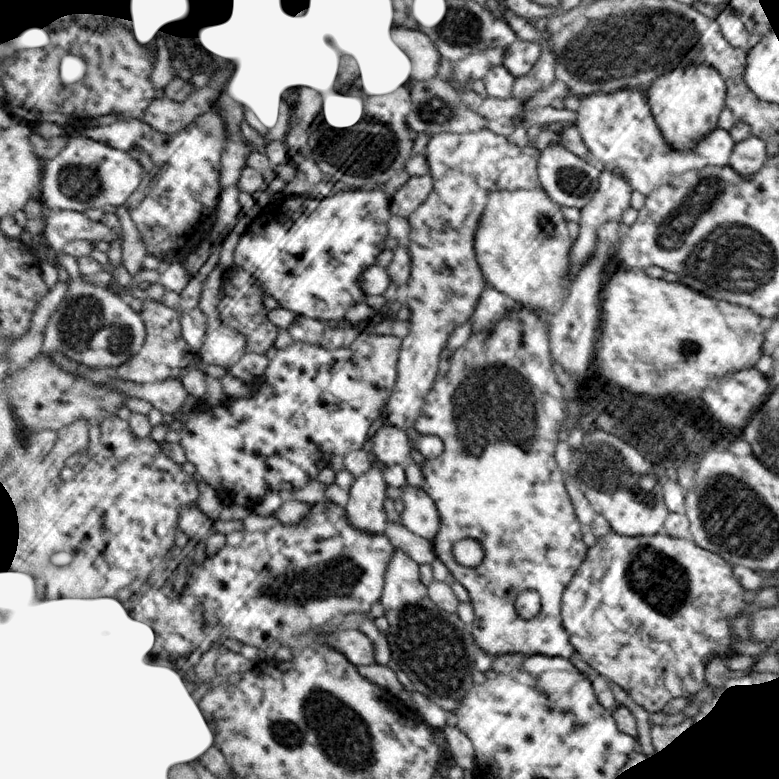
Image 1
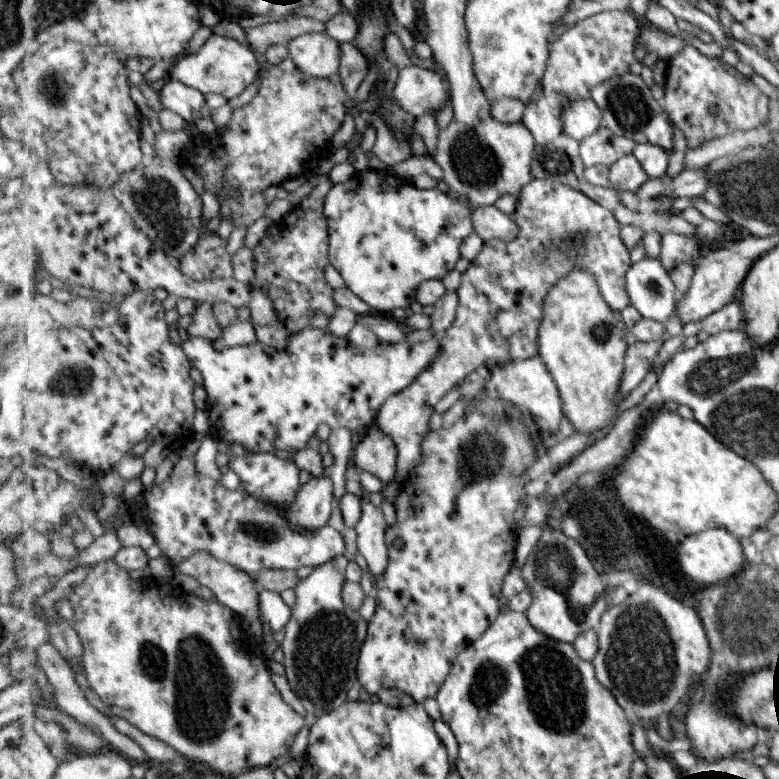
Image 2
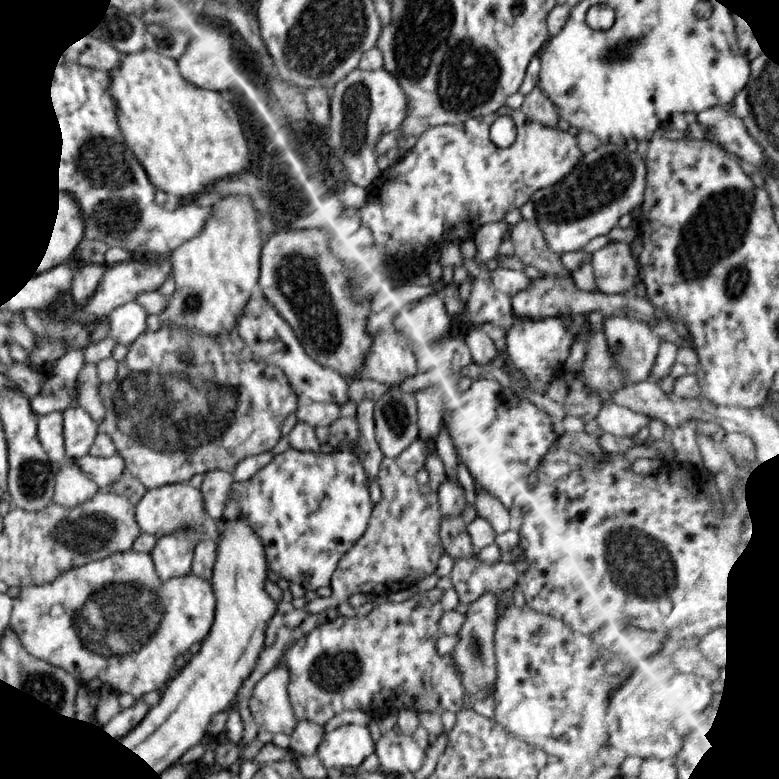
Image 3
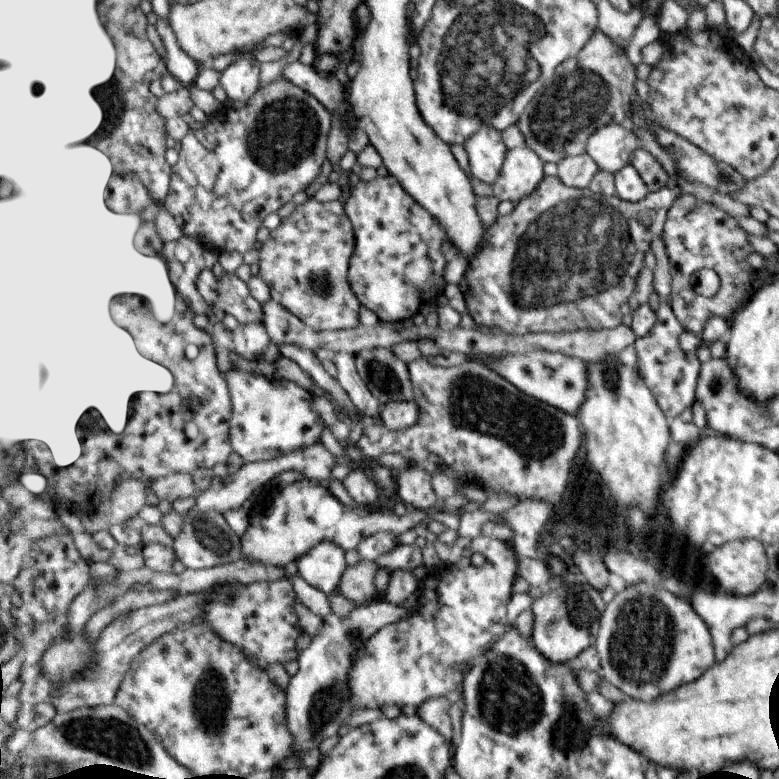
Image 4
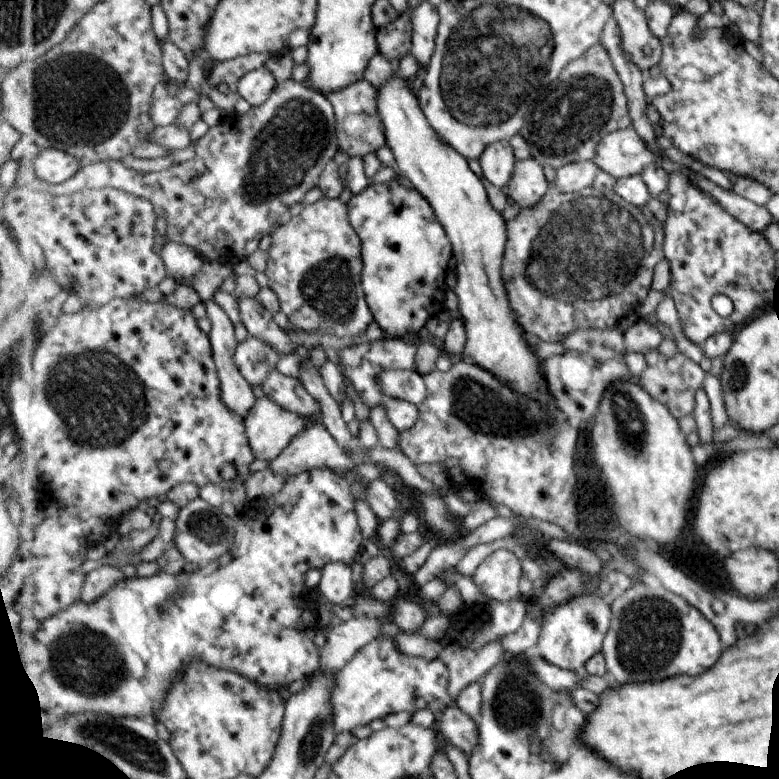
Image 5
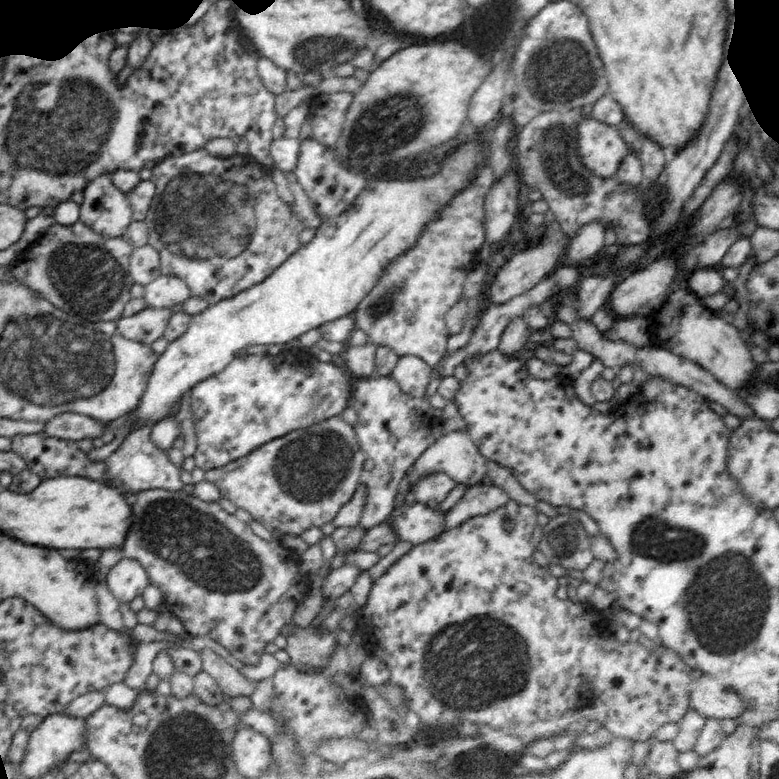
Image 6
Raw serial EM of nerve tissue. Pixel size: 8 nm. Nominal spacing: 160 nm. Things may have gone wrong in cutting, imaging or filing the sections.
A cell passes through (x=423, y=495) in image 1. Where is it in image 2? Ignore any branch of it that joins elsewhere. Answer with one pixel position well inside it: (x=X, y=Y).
(x=372, y=531)

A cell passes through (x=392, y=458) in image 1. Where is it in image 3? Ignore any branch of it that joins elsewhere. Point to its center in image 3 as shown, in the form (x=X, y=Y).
(x=427, y=321)

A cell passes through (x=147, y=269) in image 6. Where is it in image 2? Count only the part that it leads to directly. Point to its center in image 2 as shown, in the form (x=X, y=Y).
(x=605, y=149)

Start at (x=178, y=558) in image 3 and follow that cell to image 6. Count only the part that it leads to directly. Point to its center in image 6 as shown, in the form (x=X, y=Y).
(x=148, y=325)

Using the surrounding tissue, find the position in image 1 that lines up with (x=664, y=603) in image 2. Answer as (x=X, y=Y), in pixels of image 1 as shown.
(x=730, y=458)

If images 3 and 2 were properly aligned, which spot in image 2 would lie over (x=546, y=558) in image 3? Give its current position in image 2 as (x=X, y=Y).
(x=169, y=339)

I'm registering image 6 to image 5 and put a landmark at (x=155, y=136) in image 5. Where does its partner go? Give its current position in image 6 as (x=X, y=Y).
(x=200, y=679)

